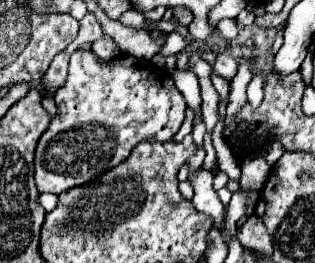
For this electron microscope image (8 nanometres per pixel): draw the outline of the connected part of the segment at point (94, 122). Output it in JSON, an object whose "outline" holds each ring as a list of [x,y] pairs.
{"outline":[[[78,49],[70,57],[66,85],[54,95],[58,115],[42,133],[36,147],[36,187],[40,193],[64,193],[68,189],[86,185],[108,169],[120,165],[140,141],[170,141],[184,123],[186,101],[174,87],[170,73],[154,67],[152,63],[136,57],[116,57],[112,63],[102,65],[92,51]]]}

